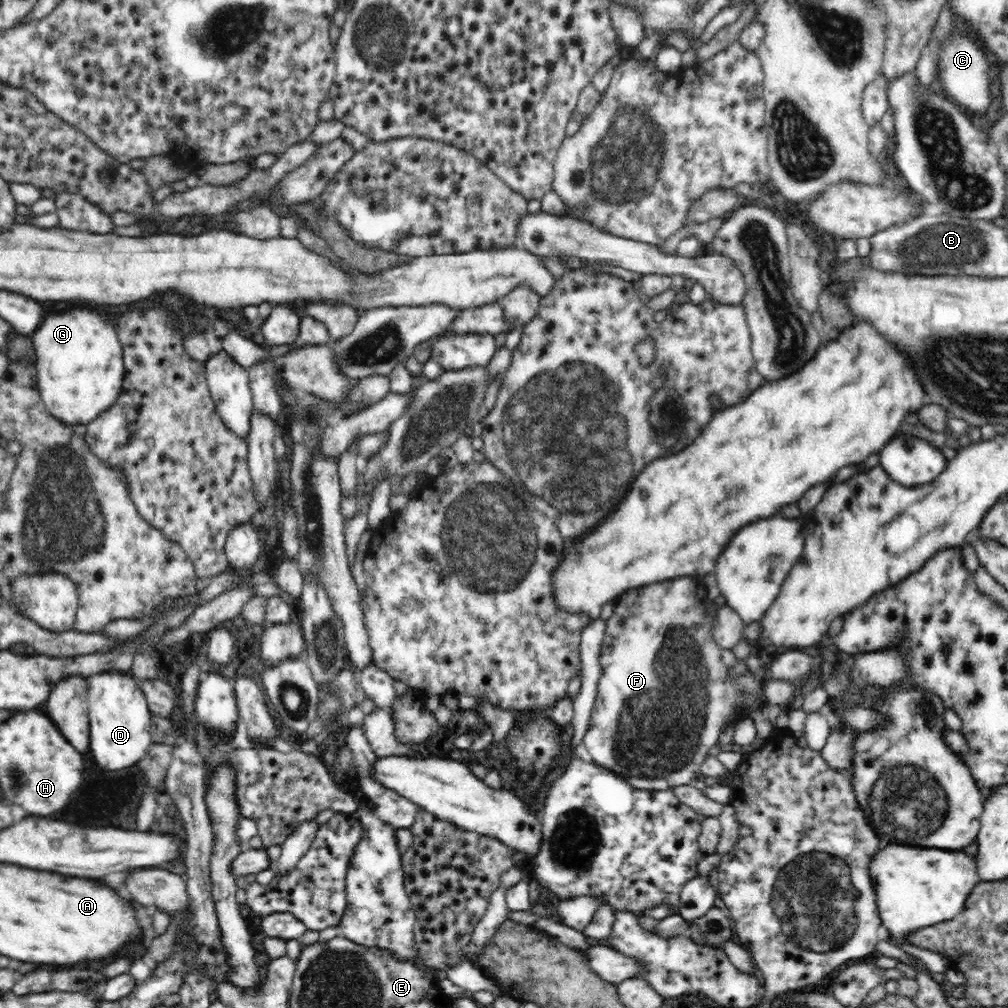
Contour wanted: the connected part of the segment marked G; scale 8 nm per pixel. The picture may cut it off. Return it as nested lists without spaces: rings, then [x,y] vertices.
[[[74,308],[68,312],[50,312],[39,328],[28,336],[34,347],[33,361],[43,403],[52,416],[66,425],[86,425],[98,419],[119,399],[124,380],[123,345],[120,344],[113,322],[106,322],[96,312]]]

